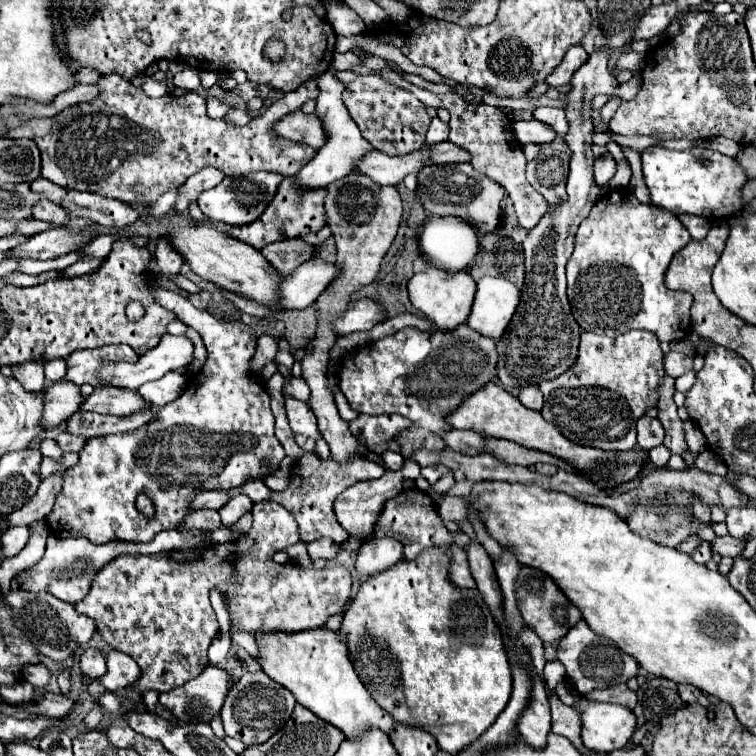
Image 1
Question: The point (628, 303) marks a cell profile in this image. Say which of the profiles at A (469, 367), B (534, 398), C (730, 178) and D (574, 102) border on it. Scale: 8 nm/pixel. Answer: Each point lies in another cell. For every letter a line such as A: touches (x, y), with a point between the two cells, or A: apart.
A: apart
B: apart
C: touches (664, 209)
D: touches (567, 262)

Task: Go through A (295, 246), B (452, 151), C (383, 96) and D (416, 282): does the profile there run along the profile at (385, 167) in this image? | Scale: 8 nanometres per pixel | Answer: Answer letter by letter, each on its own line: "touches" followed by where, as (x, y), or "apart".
A: apart
B: touches (430, 154)
C: touches (399, 154)
D: apart

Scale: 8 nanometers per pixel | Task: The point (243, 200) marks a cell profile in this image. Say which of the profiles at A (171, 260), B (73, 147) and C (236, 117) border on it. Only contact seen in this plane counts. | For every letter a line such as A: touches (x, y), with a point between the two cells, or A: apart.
A: apart
B: touches (256, 171)
C: apart

